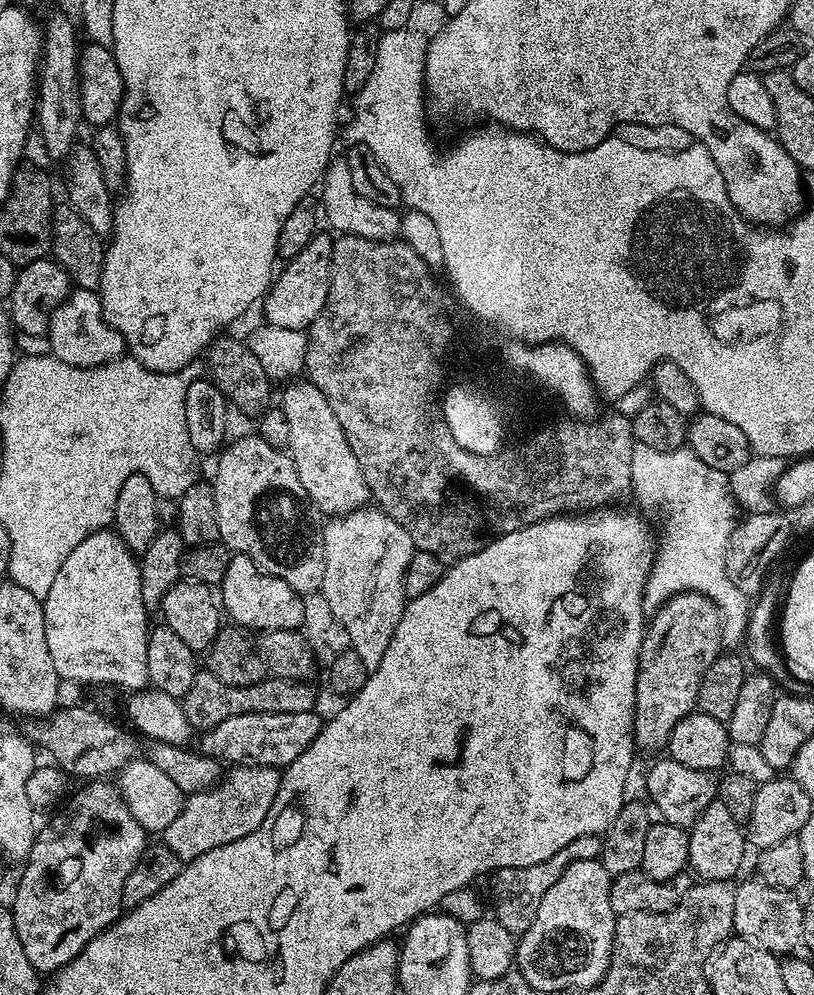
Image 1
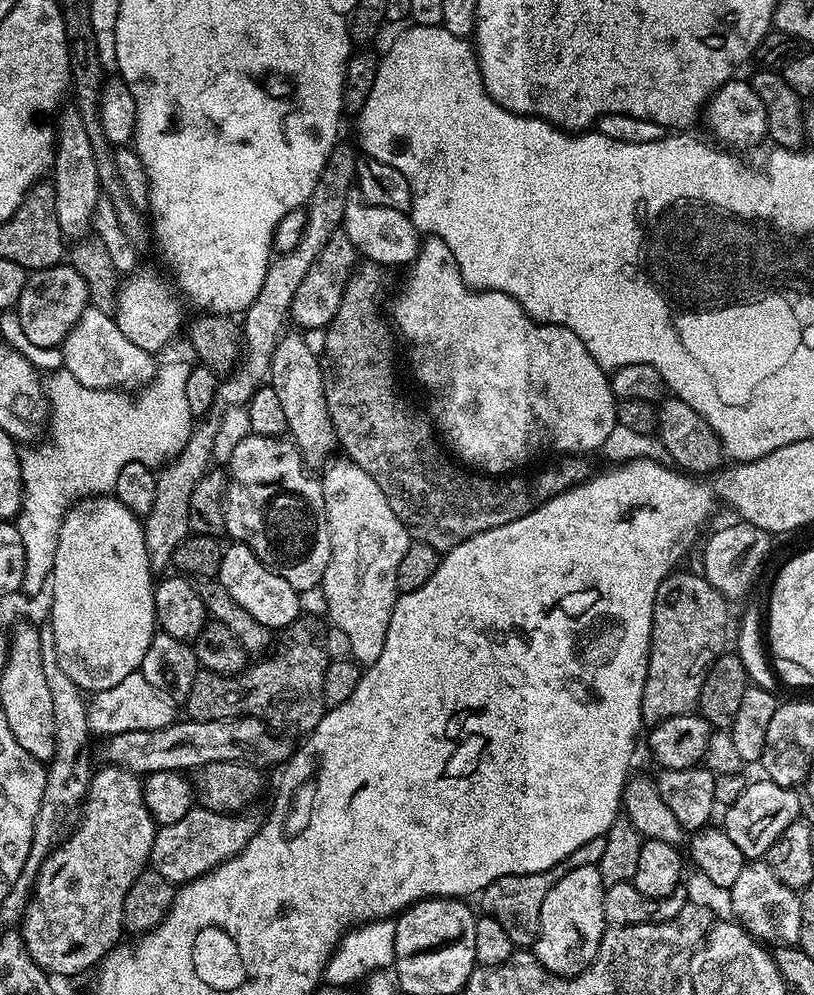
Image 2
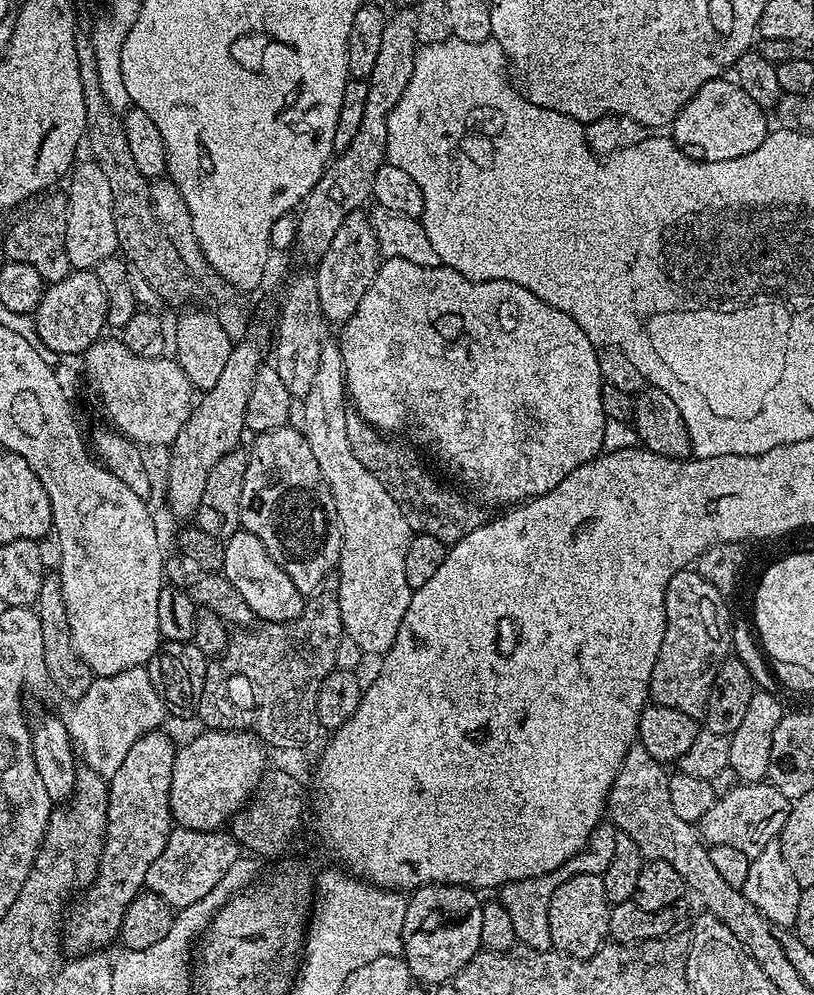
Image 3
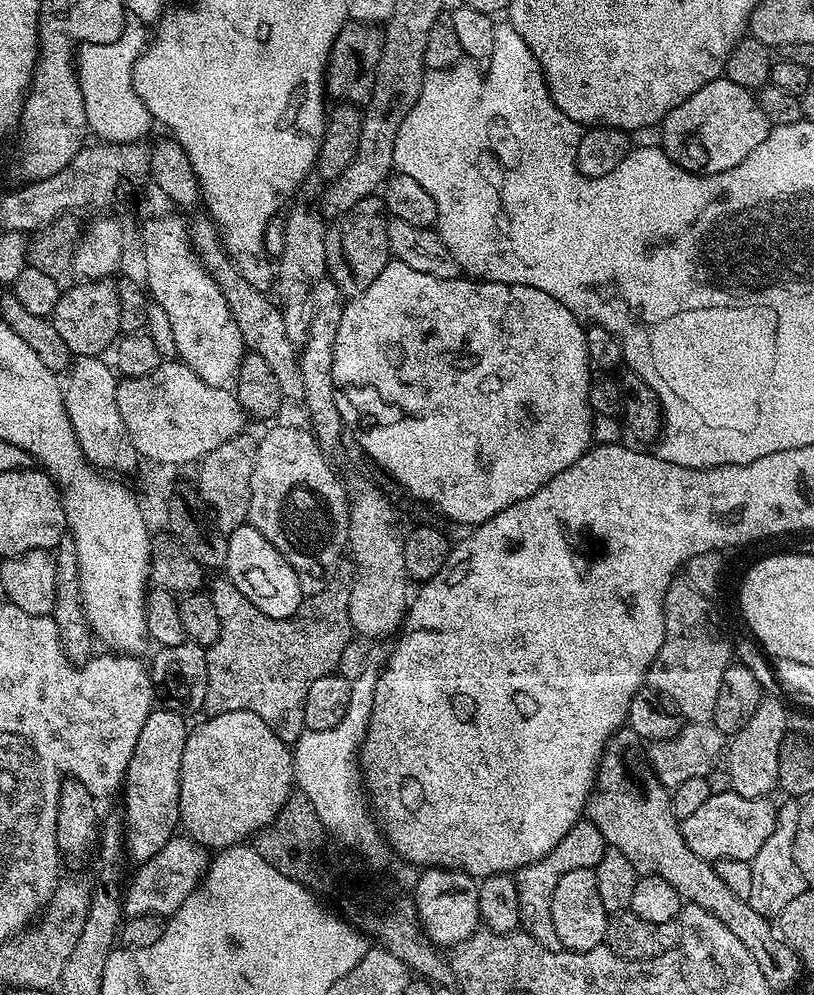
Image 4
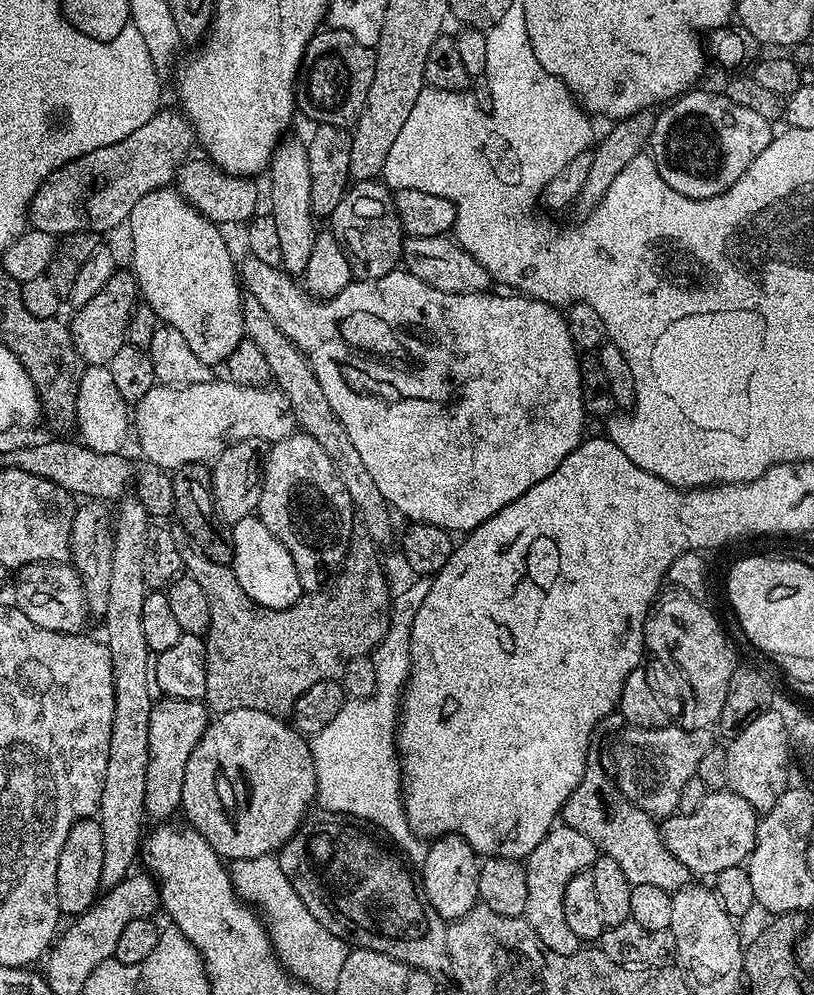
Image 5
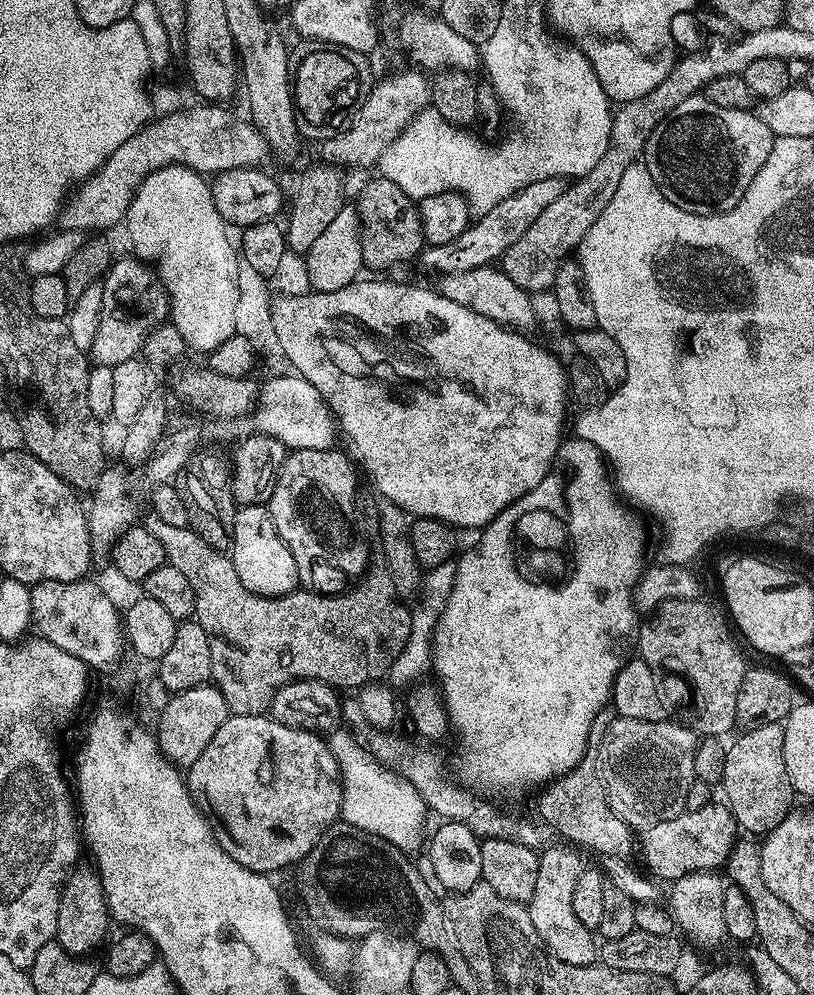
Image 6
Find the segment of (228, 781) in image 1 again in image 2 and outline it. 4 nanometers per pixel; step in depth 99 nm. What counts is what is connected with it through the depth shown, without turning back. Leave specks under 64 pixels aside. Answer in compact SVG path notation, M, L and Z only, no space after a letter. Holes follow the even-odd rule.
M193 806L193 808L186 814L186 818L178 818L178 822L173 824L162 824L157 827L156 837L154 838L154 846L152 847L152 858L150 861L151 867L158 873L162 874L162 878L166 878L173 886L188 884L191 880L197 880L199 876L204 876L210 870L214 870L222 862L226 862L230 858L234 858L234 854L238 854L250 842L250 838L256 836L256 831L260 829L262 823L261 817L248 816L249 814L229 814L227 812L215 812L203 806Z

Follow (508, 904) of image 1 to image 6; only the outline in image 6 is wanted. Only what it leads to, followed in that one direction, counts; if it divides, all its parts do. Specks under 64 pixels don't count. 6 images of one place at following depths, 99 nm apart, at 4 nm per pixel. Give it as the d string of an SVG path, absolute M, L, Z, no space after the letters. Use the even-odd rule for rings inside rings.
M563 847L548 848L539 853L534 898L528 900L526 907L530 922L534 922L534 930L538 930L540 941L552 955L570 966L586 966L598 960L598 940L593 929L582 926L574 914L574 882L578 882L578 874L584 872L586 861L579 856L581 853L575 847Z

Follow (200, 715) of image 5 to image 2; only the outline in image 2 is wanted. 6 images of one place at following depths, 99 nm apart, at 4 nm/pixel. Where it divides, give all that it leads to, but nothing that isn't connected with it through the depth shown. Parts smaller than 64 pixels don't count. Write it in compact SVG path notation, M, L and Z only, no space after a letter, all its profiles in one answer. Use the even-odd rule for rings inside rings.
M117 764L100 766L92 773L88 795L84 797L80 819L67 840L61 840L42 862L36 875L32 897L19 925L25 950L30 958L53 977L76 976L87 968L95 969L100 961L121 943L124 927L124 903L134 878L149 867L157 830L156 819L144 801L144 786L137 773Z

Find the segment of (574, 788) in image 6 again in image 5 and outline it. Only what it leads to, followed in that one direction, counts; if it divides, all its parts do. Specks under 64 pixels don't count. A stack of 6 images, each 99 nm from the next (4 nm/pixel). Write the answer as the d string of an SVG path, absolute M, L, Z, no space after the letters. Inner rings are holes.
M596 758L589 759L582 782L564 804L563 823L569 824L574 830L582 830L582 834L586 834L586 838L590 838L590 842L594 842L603 855L614 858L614 862L622 866L622 874L626 874L631 884L662 886L662 890L670 893L688 887L690 874L686 866L682 866L682 862L678 862L678 858L674 858L674 854L670 854L670 850L664 845L661 825L653 817L646 815L642 809L636 808L629 800L625 800L615 787L603 788L600 785L600 768L602 772L601 761L599 764Z

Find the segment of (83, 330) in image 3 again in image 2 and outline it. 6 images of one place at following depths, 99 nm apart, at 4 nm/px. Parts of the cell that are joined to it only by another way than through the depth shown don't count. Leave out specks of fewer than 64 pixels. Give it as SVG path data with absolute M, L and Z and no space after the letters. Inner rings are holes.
M61 262L53 268L37 268L29 275L14 311L21 319L23 333L30 342L42 348L60 348L89 306L88 287L82 274L78 274L71 263Z

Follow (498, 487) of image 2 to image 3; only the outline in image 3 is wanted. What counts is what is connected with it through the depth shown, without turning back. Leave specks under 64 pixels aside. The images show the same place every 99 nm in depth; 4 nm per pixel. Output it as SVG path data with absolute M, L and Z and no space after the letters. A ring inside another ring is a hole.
M359 414L349 415L346 438L350 438L350 450L354 450L354 458L358 458L358 462L362 462L362 466L366 466L366 470L370 470L370 474L374 474L382 486L386 486L386 494L398 502L398 510L402 510L402 518L406 518L413 533L425 532L438 538L445 546L451 546L486 523L485 509L467 495L459 496L454 489L439 484L420 465L419 458L415 456L417 453L407 443L377 432Z

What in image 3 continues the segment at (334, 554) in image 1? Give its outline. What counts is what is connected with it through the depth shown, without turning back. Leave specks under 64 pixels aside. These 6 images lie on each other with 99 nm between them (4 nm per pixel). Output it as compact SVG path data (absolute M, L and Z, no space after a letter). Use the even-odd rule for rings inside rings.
M325 342L322 346L322 354L318 358L318 364L314 370L314 382L310 382L310 390L302 398L302 404L304 404L302 431L306 442L310 442L310 450L314 453L314 458L318 461L318 470L322 470L322 478L326 478L326 482L330 486L334 498L334 510L338 514L338 522L340 523L340 562L338 565L340 577L336 580L334 595L338 602L338 610L342 614L344 635L354 638L354 642L358 642L358 646L369 657L376 655L376 657L379 657L390 650L390 646L398 634L398 626L402 626L402 618L406 618L406 606L410 606L410 598L414 589L406 582L406 546L410 546L414 533L411 526L406 522L406 518L402 518L402 510L398 510L398 502L394 502L394 498L390 498L390 494L386 494L386 486L382 486L382 482L378 482L378 478L374 478L374 474L370 474L370 470L366 470L366 466L362 466L362 462L358 462L358 458L354 458L354 450L350 450L350 438L346 438L346 422L350 412L349 409L344 409L346 389L344 387L344 363L342 362L339 343Z

